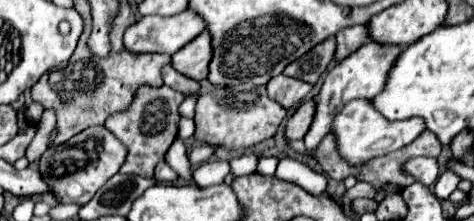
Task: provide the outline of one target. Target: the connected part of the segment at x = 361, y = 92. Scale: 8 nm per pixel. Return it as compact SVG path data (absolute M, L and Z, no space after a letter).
M368 41L364 43L356 53L352 53L350 57L346 57L344 61L340 61L326 77L322 91L318 95L318 105L316 105L316 117L314 123L310 127L310 131L304 137L304 145L310 153L316 151L316 145L320 145L320 141L332 131L332 121L336 117L336 113L352 99L374 99L378 93L382 93L386 79L388 79L388 71L392 69L392 65L396 63L398 55L404 51L404 47L400 45L380 45L376 41Z

